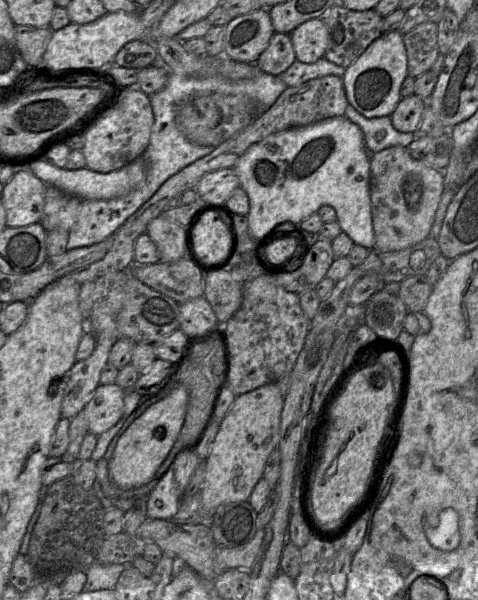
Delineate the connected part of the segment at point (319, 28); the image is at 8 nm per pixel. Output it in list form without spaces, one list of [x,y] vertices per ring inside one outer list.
[[[322,18],[302,23],[289,35],[298,61],[315,63],[324,57],[328,46],[328,31]]]

